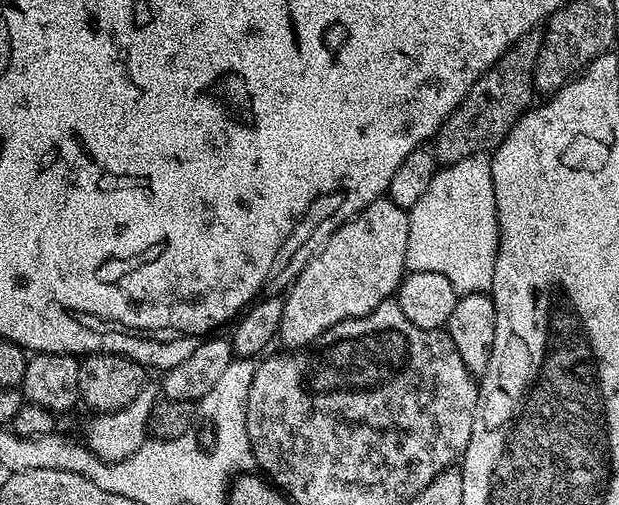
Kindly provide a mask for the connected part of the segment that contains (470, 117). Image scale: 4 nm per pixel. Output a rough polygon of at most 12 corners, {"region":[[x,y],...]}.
{"region":[[532,29],[467,91],[431,148],[451,166],[500,145],[534,104]]}

